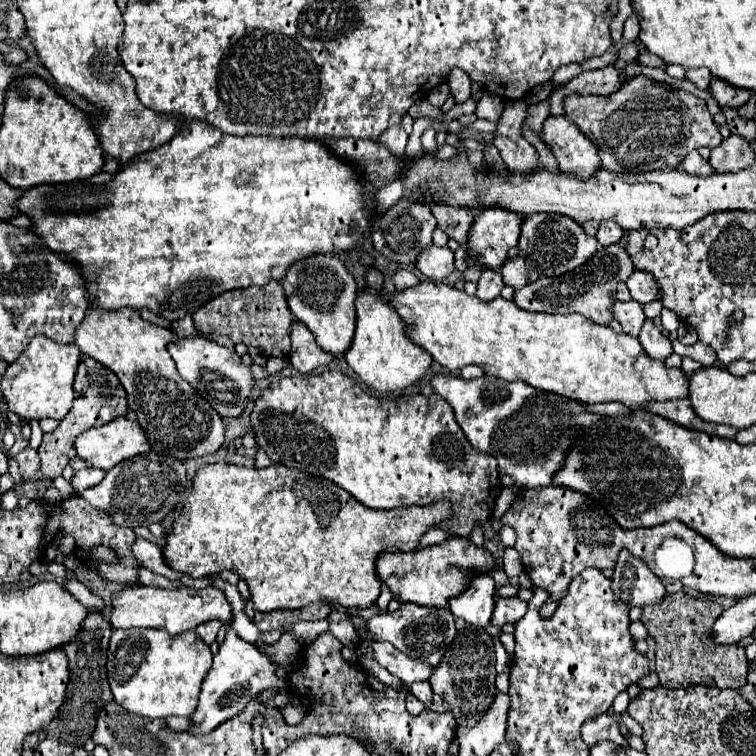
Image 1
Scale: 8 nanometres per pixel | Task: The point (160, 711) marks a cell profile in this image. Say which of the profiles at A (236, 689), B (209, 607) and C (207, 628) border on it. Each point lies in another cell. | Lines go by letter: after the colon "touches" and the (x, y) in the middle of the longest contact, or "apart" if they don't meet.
A: touches (201, 686)
B: touches (154, 628)
C: touches (201, 638)

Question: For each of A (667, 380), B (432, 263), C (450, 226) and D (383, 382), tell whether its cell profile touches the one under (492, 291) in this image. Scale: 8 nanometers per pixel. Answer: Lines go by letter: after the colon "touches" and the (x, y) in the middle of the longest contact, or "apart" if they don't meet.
A: touches (486, 301)
B: apart
C: apart
D: apart

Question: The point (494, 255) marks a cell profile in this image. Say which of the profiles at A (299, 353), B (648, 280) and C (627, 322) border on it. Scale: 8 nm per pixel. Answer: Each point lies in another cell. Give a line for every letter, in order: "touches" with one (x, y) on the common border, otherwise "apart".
A: apart
B: apart
C: apart

